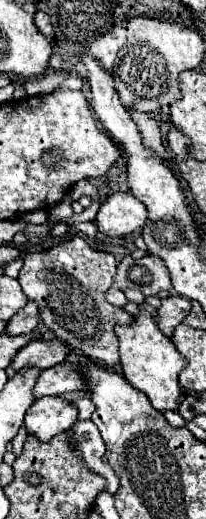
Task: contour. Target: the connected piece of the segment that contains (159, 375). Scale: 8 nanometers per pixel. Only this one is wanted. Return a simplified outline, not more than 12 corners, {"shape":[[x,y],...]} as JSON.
{"shape":[[144,306],[116,326],[124,378],[154,410],[178,410],[186,366]]}

